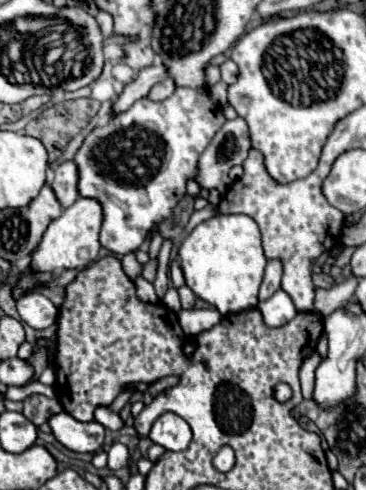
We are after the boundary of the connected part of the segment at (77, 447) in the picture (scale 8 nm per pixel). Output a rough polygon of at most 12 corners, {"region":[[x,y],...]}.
{"region":[[52,414],[56,440],[72,452],[98,452],[105,428]]}

